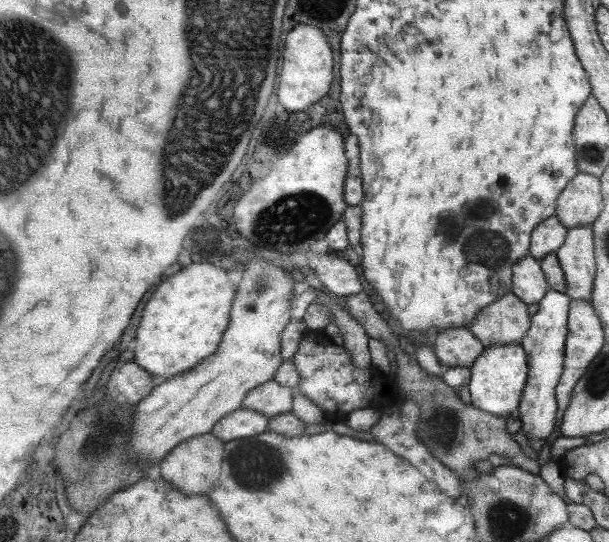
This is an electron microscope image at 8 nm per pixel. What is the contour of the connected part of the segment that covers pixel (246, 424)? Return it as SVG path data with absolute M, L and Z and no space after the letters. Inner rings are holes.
M240 408L222 418L211 433L228 442L244 437L255 437L266 432L268 428L268 418L262 413Z

